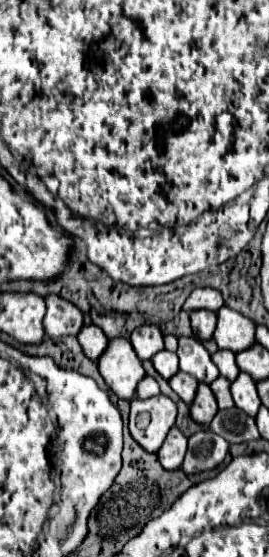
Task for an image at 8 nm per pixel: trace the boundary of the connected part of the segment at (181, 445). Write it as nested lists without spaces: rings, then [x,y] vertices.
[[[174,426],[164,444],[160,446],[158,450],[158,458],[160,458],[160,464],[166,468],[166,470],[176,470],[182,466],[182,460],[184,460],[184,454],[186,454],[186,444],[188,444],[188,438]]]

